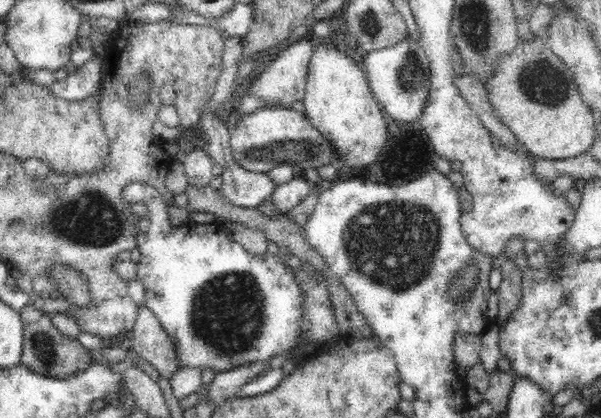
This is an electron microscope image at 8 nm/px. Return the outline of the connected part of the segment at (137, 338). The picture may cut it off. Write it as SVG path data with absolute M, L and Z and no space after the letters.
M145 304L139 305L132 328L131 349L147 360L164 378L169 378L180 370L176 351L172 347L170 335L162 328L162 323Z

